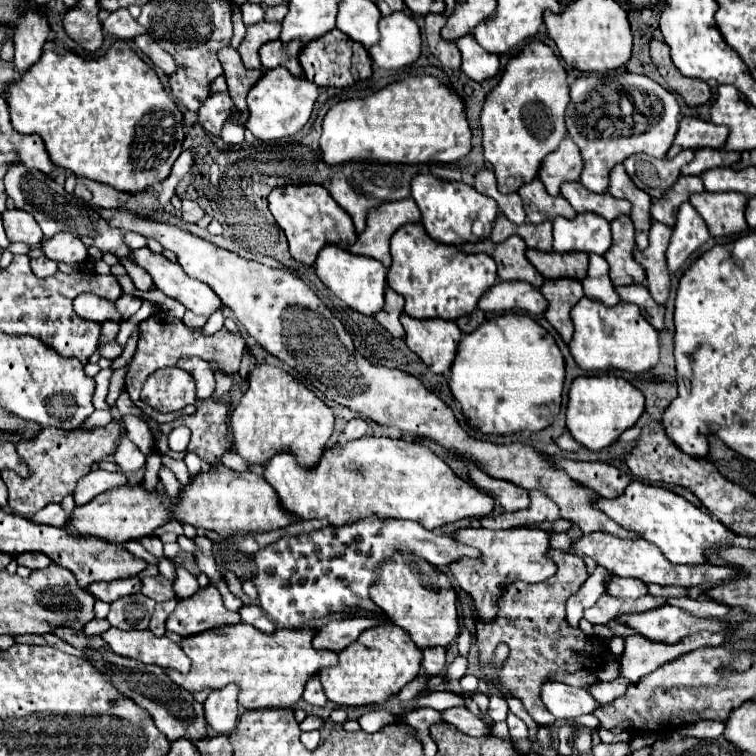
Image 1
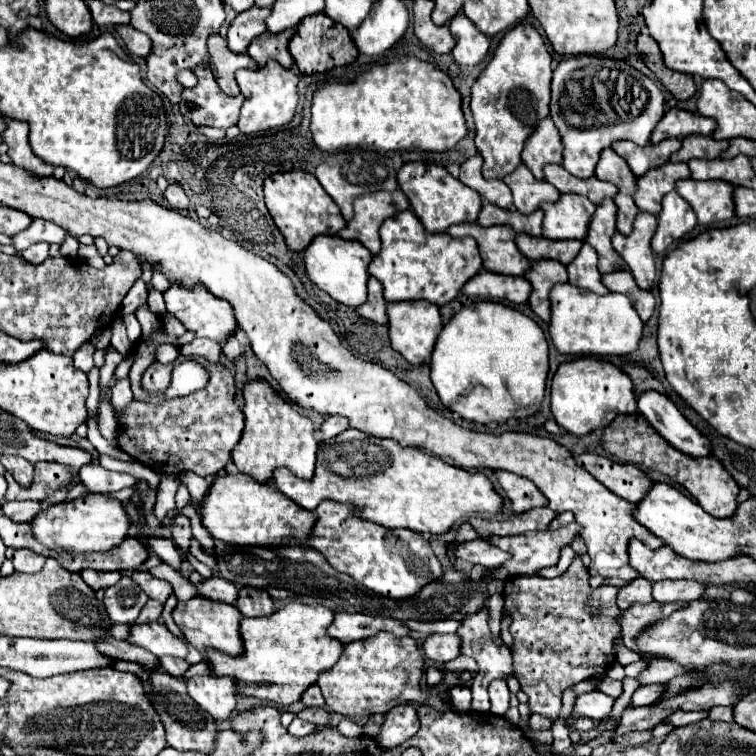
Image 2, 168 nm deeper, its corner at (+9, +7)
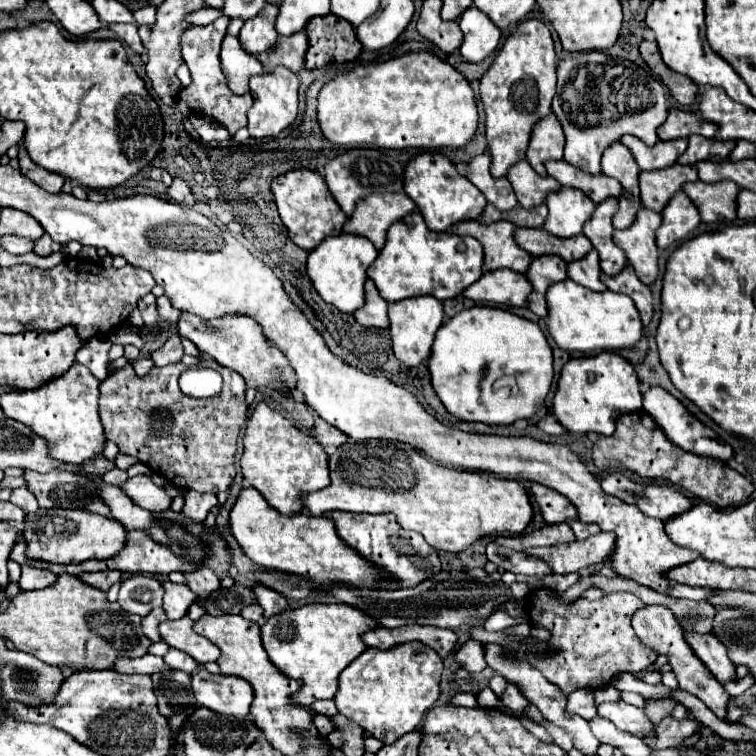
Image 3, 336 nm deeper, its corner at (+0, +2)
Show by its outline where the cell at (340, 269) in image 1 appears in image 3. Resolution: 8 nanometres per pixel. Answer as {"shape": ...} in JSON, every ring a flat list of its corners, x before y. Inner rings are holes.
{"shape":[[341,233,337,237,327,237,325,243,315,247,307,259,307,273,313,281,317,293,335,309,343,313,357,311,365,301,365,281,367,281,367,267,377,259,377,251,369,239,359,235]]}

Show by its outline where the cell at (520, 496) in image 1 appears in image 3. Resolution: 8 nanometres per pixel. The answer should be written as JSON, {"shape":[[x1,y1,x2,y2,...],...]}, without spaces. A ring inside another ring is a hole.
{"shape":[[539,483,531,485,531,493,533,493,533,497,541,509,545,523,561,523,567,519,577,519,575,507,561,493,551,491,549,487,539,485]]}

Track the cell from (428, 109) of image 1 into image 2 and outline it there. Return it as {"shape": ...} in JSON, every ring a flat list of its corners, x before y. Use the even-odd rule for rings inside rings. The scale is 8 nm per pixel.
{"shape":[[398,56,394,58,392,62,388,64,375,64,364,74,360,74,356,80,350,82,350,84,326,84,322,88,318,88,312,96,312,124,310,124,310,130,312,130,312,136,314,136,314,142,320,150,338,150,338,148,352,148,352,146,360,146,360,148,374,148,374,150,408,150,410,146,418,148,418,150,426,150,426,152,446,152,446,150,452,150,464,136,466,136,466,122,464,122,464,114,462,114,462,98,460,98,460,92,454,88,452,80,448,74,444,74,440,68,436,68,434,64,430,62,424,62,420,58,414,58,414,56]]}

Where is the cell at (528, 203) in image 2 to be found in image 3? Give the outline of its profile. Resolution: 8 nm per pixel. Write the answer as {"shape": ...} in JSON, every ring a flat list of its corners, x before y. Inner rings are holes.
{"shape":[[525,159,519,161,517,165,513,165,513,169,509,169,507,179,513,185,519,205,525,209,539,207,541,203,545,203,549,193,555,193,561,189,561,185,553,177,537,175]]}

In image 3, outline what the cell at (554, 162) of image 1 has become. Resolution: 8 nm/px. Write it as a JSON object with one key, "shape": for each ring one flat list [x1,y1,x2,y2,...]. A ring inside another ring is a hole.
{"shape":[[551,113,533,127,527,149,527,161,541,177,547,177,545,163,551,159,563,159,563,147,565,135,561,123,557,123,557,117]]}

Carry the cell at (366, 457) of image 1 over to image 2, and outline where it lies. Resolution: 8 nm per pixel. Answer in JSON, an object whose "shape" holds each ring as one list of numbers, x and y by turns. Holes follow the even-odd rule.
{"shape":[[344,430,342,434,328,440,328,448,320,450,320,458,316,462,316,474,312,480,302,480,290,474,286,468,274,470,274,486,294,500,298,506,306,510,316,510,316,506,324,500,332,502,350,502,364,508,364,518,372,520,386,528,410,528,420,534,440,536,446,534,456,522,462,518,470,518,472,514,498,514,502,512,502,496,494,490,488,476,482,472,466,472,444,460,426,454,424,450,400,446,396,440,368,436,360,430]]}

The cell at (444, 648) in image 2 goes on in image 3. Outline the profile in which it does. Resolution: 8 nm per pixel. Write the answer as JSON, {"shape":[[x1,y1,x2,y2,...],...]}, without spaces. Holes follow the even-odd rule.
{"shape":[[469,639,467,643,463,643,455,653,453,659,457,661,459,667,463,667,469,673,479,673,487,667,485,663,485,651,483,651,483,643]]}

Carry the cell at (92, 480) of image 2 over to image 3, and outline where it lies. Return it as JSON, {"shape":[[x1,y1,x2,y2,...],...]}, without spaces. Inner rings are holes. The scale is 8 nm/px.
{"shape":[[135,475,135,477,129,477,123,487,121,487,137,505,157,513,157,511,163,511,163,509,169,509,171,505,171,497,165,493,163,487,157,487,151,477,147,475]]}

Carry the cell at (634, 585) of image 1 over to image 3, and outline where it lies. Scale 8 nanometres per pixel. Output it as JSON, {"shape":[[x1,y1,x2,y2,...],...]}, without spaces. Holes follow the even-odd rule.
{"shape":[[645,605,641,611,637,611,637,615,633,615,633,629,637,633,637,637,647,645,653,647,653,651,657,651,659,655,665,655,669,659,669,665,679,681,679,687,693,693,695,697,699,697,719,719,725,719,725,707,729,701,729,695,725,693,725,689,721,687,721,683,717,683,717,679,703,667,703,663,693,655,691,647,685,643,683,639,683,629,679,627,677,619,673,619,673,613,669,611,669,607,661,607,661,605]]}

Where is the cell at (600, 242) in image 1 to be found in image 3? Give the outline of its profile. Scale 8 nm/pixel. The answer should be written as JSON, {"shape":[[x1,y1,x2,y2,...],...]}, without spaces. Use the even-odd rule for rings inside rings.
{"shape":[[563,187,561,191,551,193,545,203,549,207,549,215,543,229,563,239,579,235,595,211,595,203,589,201,583,191,571,187]]}

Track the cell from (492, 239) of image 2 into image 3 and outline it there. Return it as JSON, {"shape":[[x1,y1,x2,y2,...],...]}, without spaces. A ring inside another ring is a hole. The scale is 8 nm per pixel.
{"shape":[[461,221,455,223,451,231,457,235,471,235,483,243,487,271,511,269,525,273,533,261,533,257,515,243,515,227,509,221,497,221,491,225,483,225,479,221]]}

